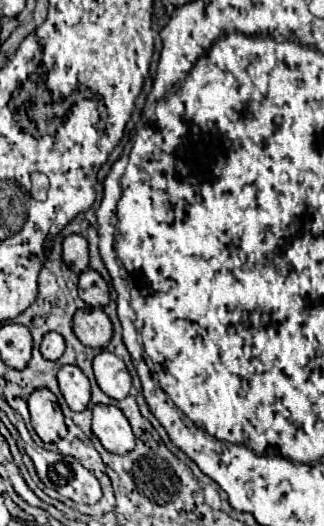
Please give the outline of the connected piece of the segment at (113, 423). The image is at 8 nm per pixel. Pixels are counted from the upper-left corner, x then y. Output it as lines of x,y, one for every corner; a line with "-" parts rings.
99,404
93,410
93,434
113,454
127,454
135,448
135,436
125,414
117,406

